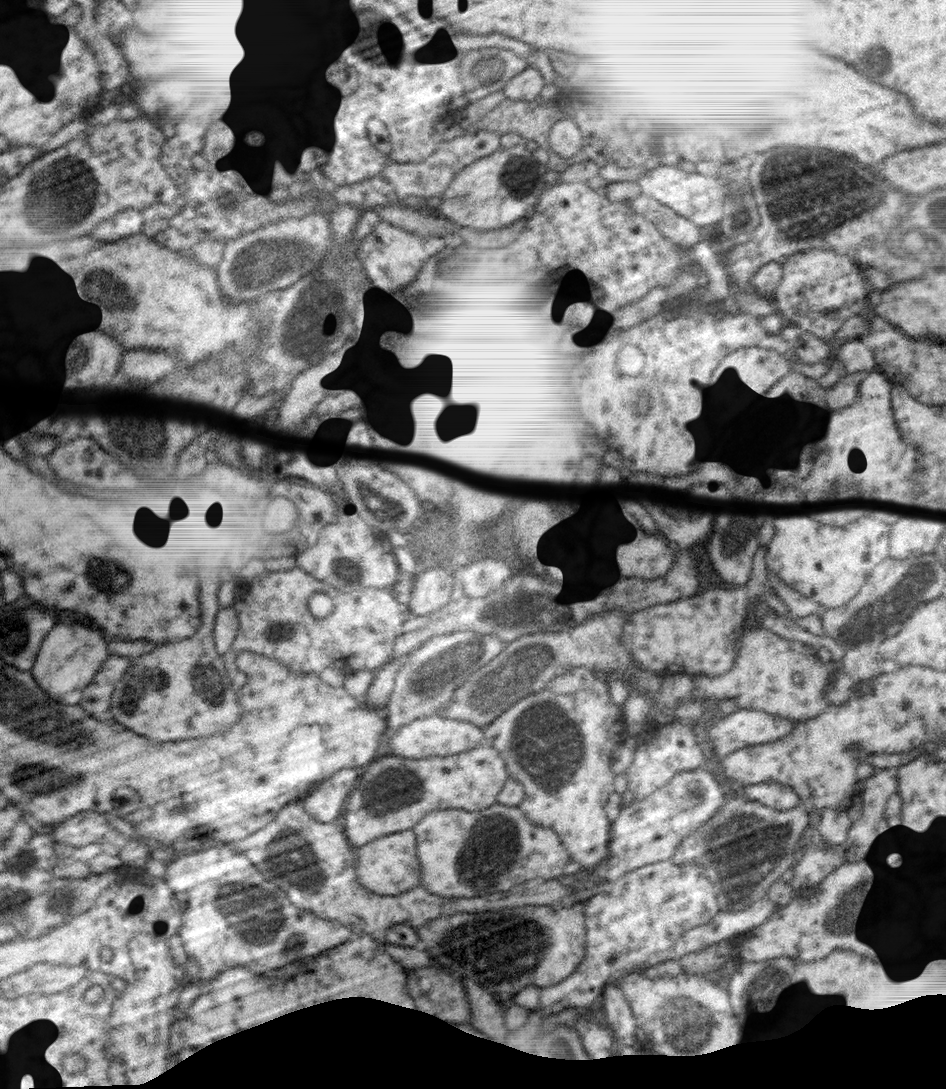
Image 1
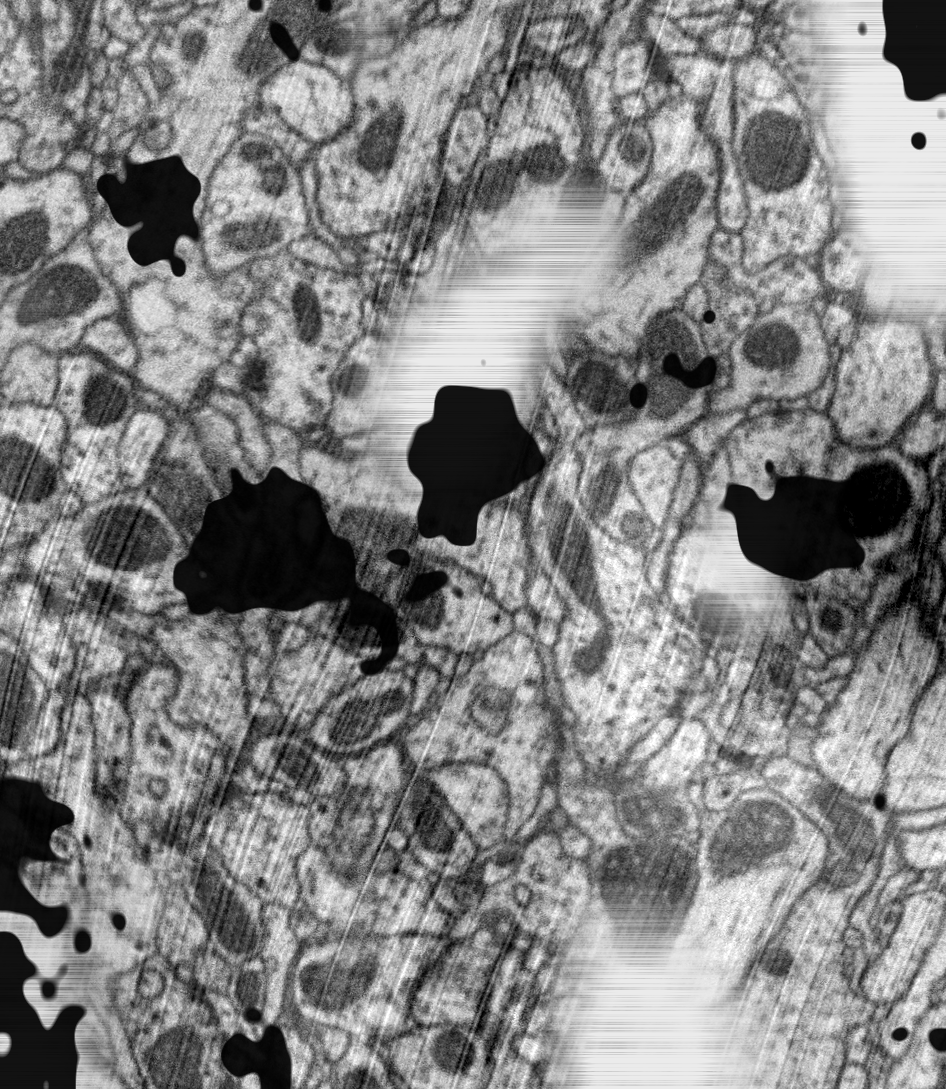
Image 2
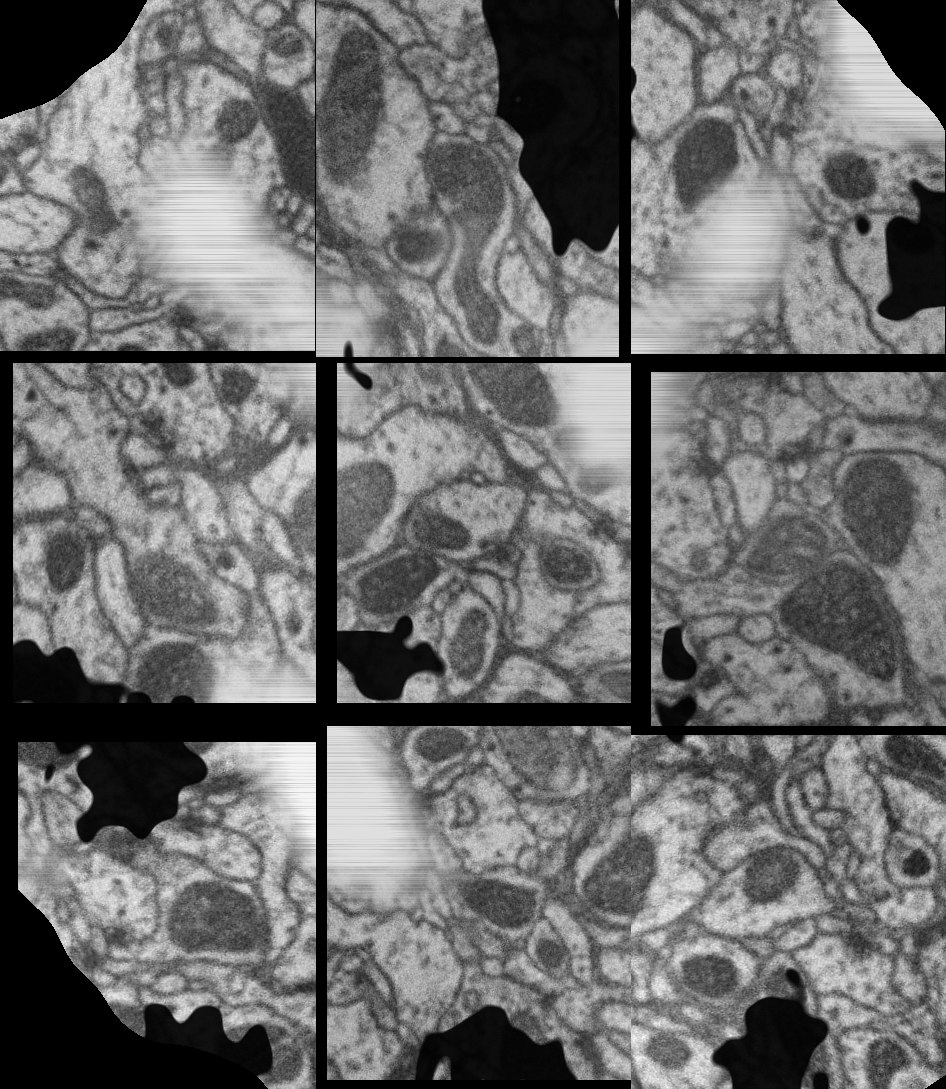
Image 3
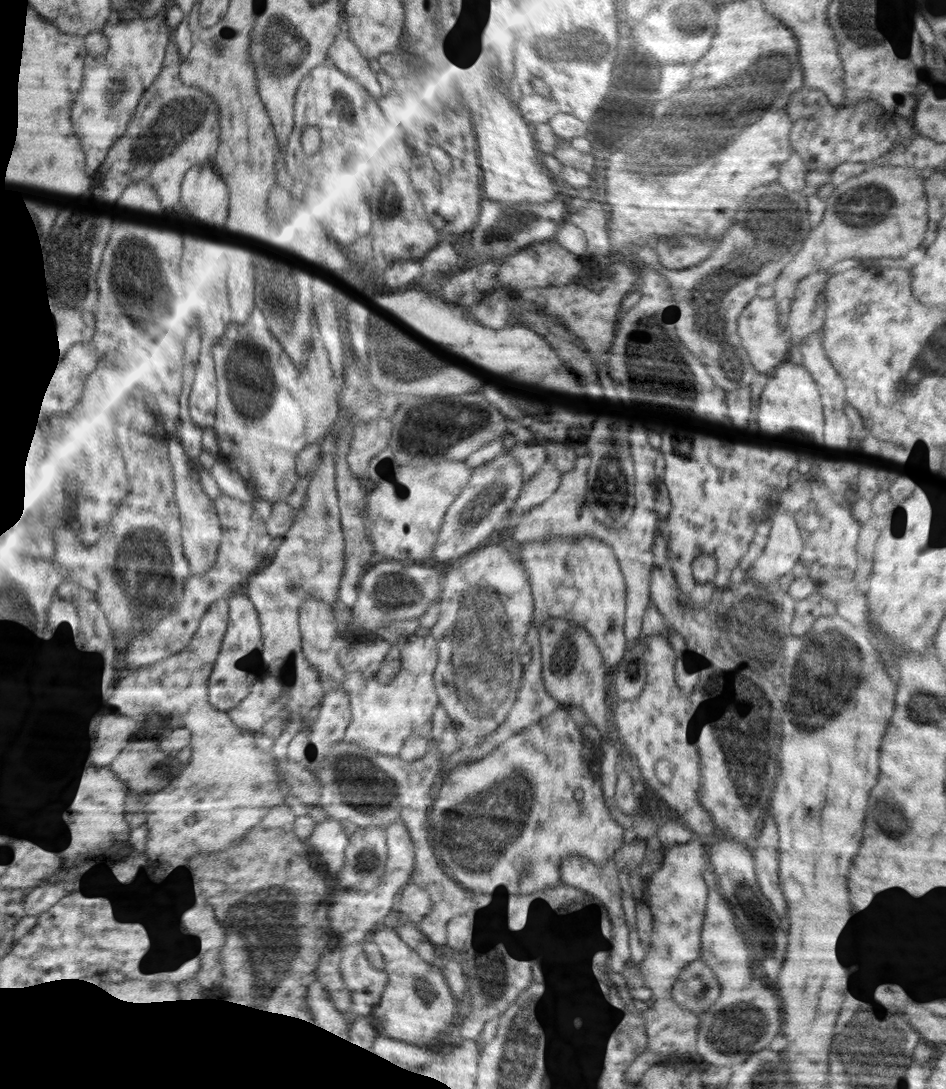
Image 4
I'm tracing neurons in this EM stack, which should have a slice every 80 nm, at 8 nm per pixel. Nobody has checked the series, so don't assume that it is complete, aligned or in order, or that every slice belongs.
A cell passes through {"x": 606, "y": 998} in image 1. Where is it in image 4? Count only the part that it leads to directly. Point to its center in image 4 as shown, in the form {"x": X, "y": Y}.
{"x": 141, "y": 303}

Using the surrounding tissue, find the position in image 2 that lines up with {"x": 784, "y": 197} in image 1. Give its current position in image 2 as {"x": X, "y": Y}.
{"x": 651, "y": 860}

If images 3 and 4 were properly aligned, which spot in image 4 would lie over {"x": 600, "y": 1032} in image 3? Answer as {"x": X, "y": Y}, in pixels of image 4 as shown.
{"x": 361, "y": 942}

